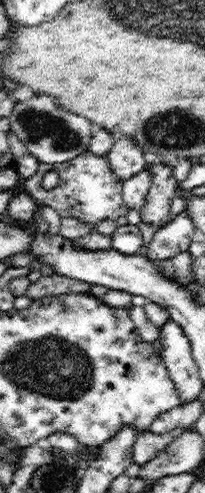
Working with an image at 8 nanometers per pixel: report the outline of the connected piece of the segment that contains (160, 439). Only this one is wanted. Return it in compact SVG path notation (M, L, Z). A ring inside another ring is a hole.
M176 427L166 434L155 434L150 431L138 434L133 445L132 460L143 466L155 459L158 453L164 451L166 446L184 431L187 431L187 427Z

